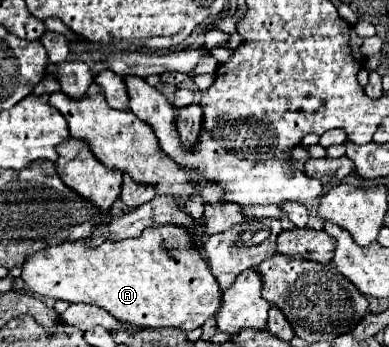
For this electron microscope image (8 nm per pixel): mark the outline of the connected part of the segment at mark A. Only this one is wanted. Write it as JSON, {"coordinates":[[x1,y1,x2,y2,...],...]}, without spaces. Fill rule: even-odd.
{"coordinates":[[154,225,148,227,138,239,104,241,96,249,86,247,84,241,50,245,44,251,28,257,22,267,22,279,36,295,102,307,118,321,138,327,178,327,182,331,192,331,202,327,204,321,214,317,218,307,222,307,222,289,210,273,206,259,192,247,186,229,176,225]]}

